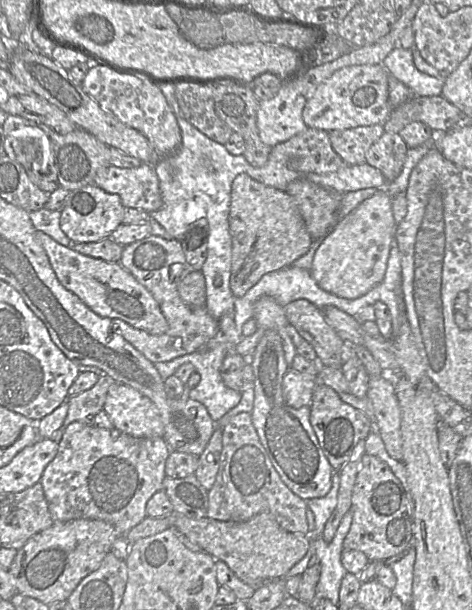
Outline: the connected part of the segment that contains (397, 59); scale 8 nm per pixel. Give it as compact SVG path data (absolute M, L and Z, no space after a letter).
M396 46L384 59L383 66L404 83L414 96L441 95L444 78L436 78L419 71L413 62L412 50Z

